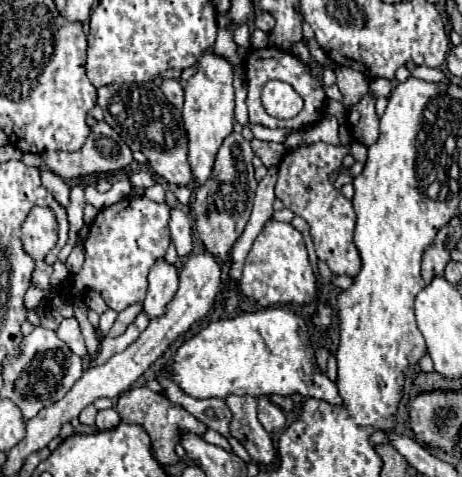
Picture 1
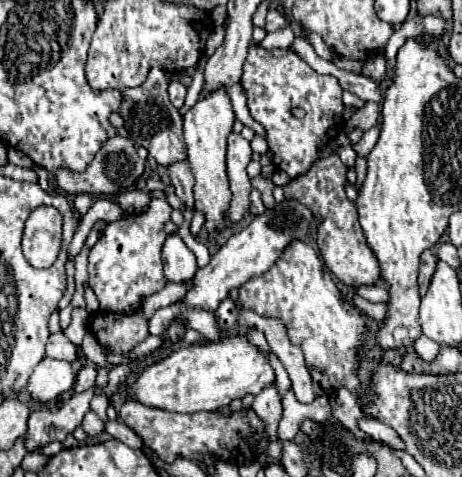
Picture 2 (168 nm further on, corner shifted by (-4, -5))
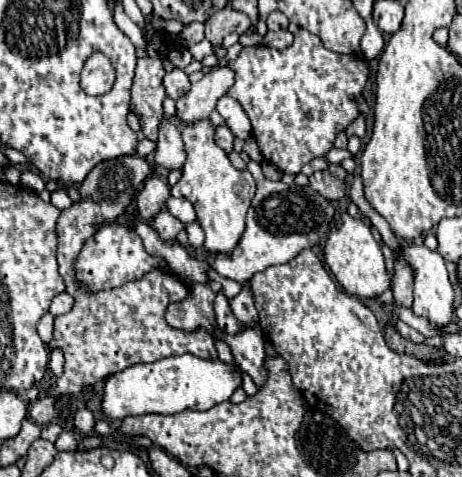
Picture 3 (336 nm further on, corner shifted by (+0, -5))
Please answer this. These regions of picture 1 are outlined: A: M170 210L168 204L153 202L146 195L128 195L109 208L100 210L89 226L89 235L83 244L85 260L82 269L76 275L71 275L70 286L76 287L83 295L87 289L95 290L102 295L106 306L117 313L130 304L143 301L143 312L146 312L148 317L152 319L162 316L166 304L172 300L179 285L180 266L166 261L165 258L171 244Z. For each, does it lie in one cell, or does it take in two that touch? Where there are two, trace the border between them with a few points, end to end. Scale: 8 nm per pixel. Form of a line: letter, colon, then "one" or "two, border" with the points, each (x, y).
A: two, border (164, 257), (159, 257), (149, 268), (147, 275), (148, 286), (143, 301)

